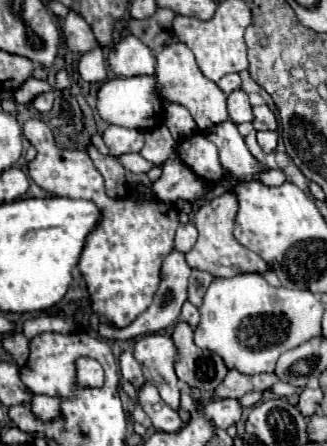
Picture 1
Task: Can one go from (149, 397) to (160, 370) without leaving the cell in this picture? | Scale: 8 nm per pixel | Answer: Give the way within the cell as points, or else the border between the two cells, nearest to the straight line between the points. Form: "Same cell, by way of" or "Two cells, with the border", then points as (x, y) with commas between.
Two cells, with the border (147, 382), (153, 384), (154, 386), (156, 386), (156, 388), (158, 388), (161, 398), (171, 408), (173, 408), (173, 410), (181, 412)

